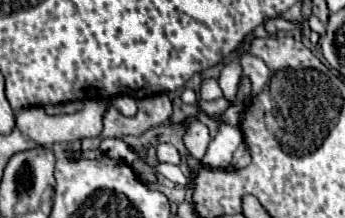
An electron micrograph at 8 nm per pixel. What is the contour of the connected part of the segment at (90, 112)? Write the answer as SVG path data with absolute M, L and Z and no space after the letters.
M87 100L83 110L75 112L75 114L63 114L63 116L49 116L45 114L45 110L41 106L35 108L25 108L17 112L17 128L27 134L31 140L35 140L37 144L49 146L49 144L67 144L73 140L83 140L83 138L93 138L99 136L103 130L103 112L107 110L107 106L103 102L97 100Z

